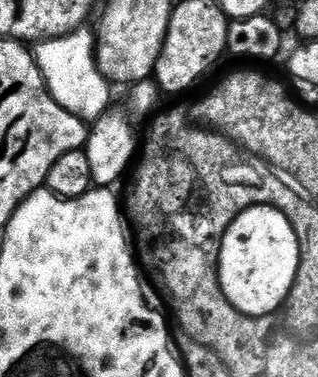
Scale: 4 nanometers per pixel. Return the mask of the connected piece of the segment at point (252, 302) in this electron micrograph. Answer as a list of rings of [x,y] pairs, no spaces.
[[[261,204],[243,211],[222,237],[218,275],[224,296],[235,308],[253,318],[264,318],[285,307],[299,264],[300,244],[289,217],[275,206]]]

